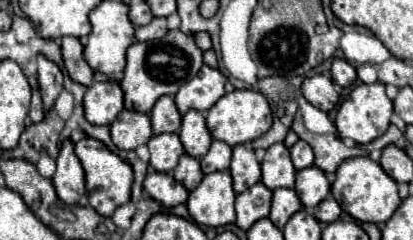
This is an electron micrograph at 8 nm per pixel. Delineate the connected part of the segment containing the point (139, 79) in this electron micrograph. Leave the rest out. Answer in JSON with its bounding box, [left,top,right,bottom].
[121,30,203,112]

